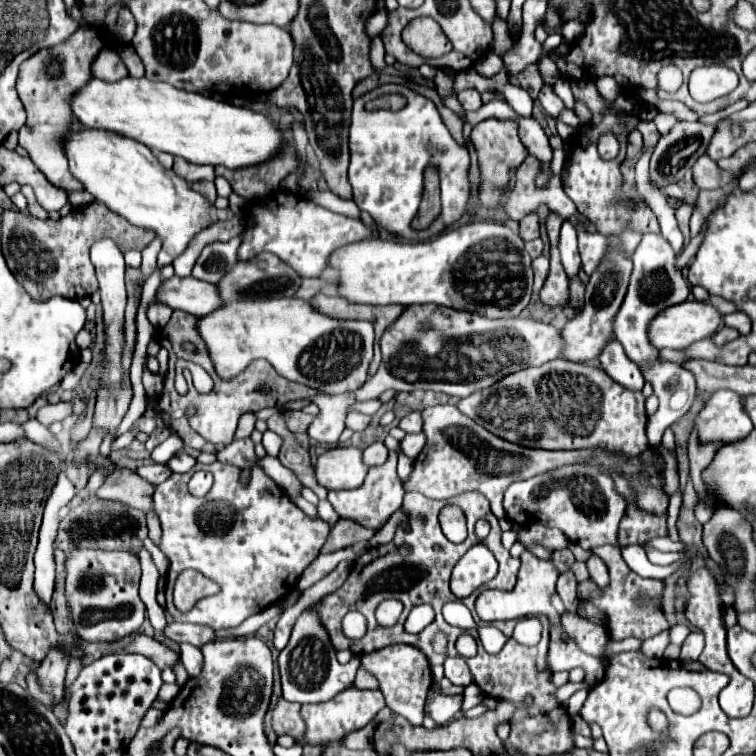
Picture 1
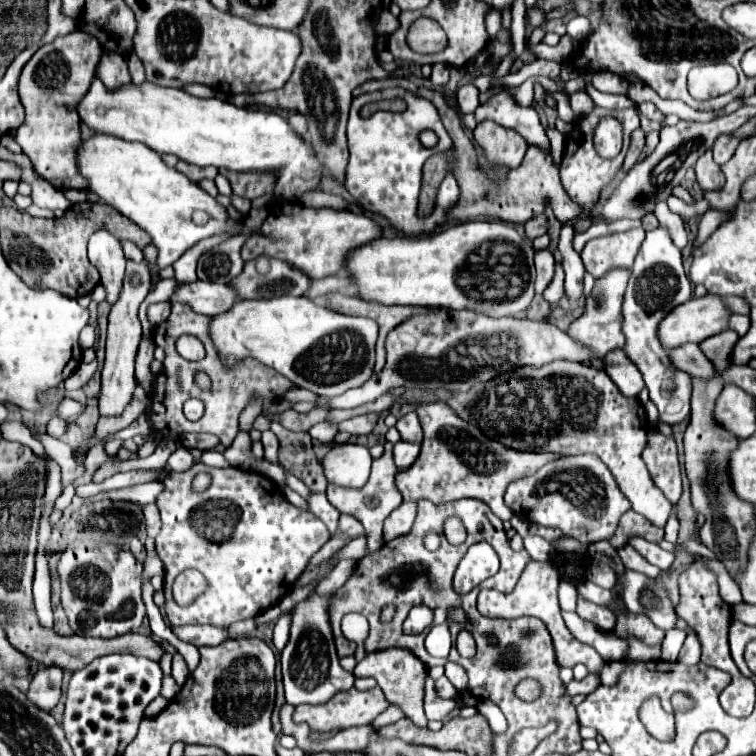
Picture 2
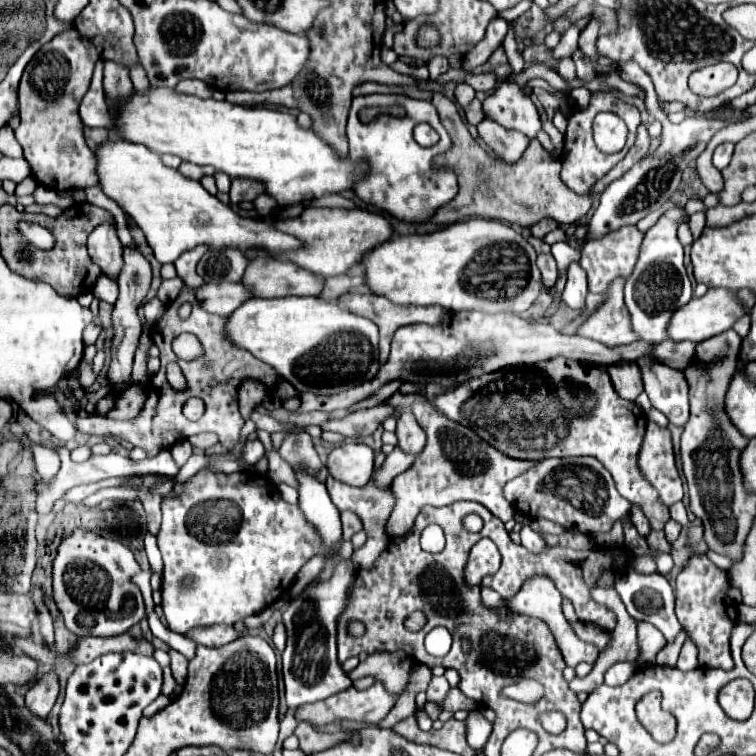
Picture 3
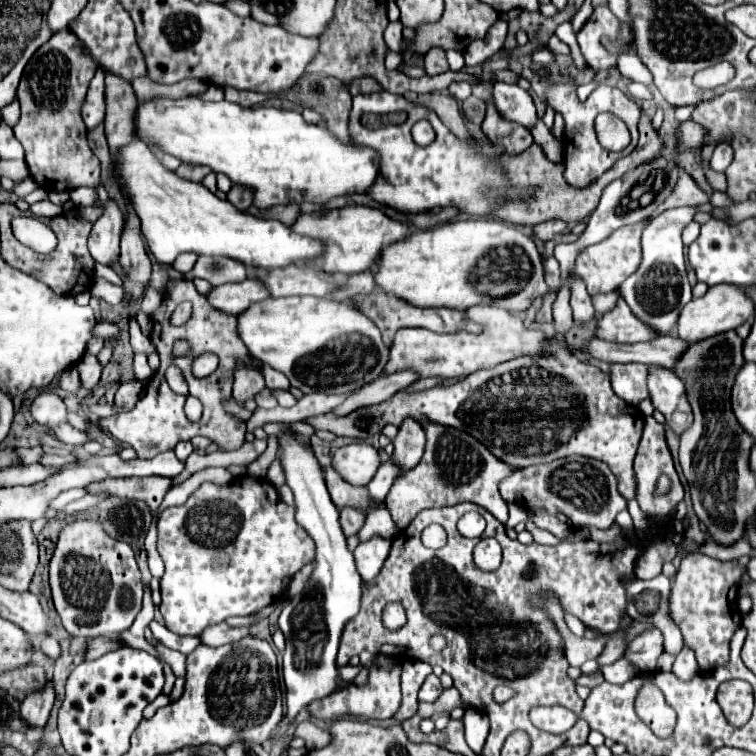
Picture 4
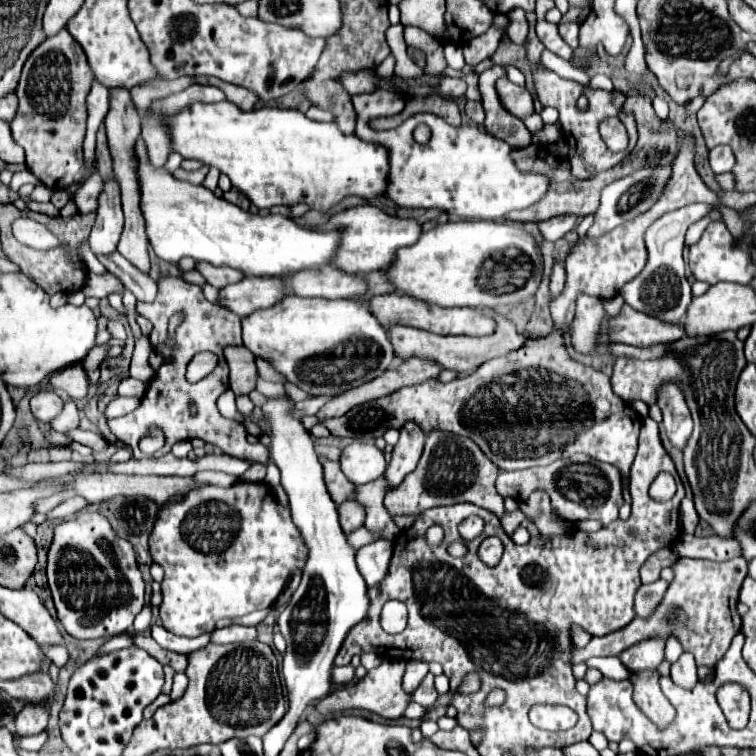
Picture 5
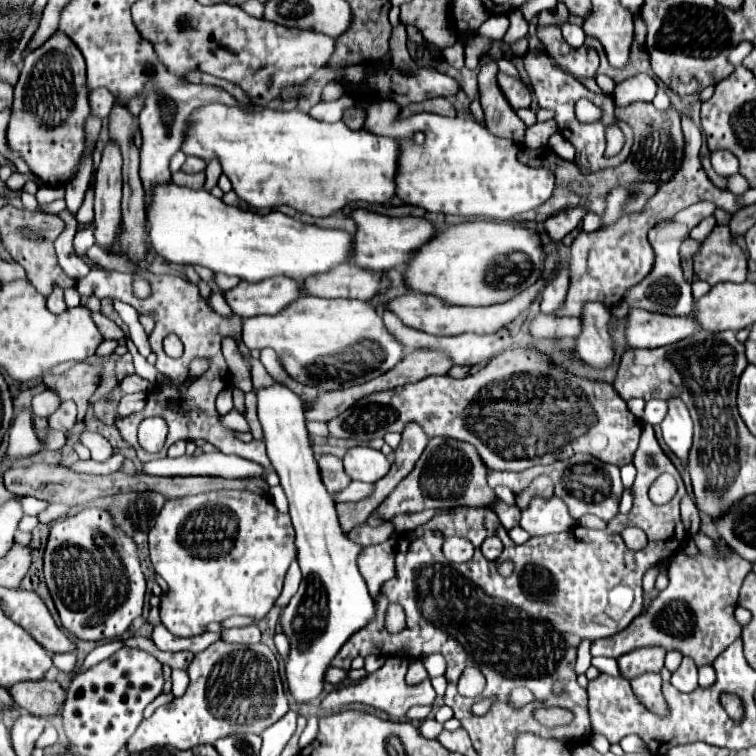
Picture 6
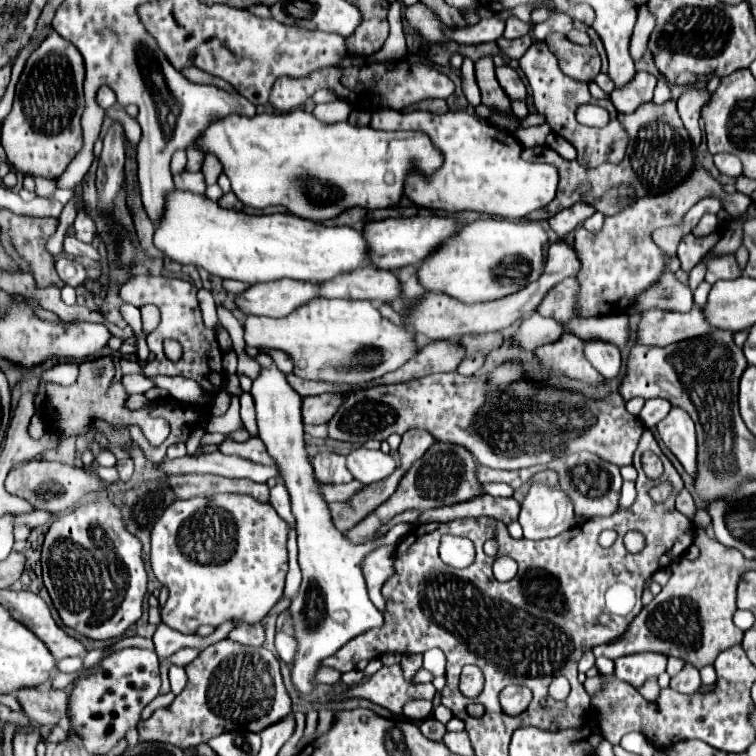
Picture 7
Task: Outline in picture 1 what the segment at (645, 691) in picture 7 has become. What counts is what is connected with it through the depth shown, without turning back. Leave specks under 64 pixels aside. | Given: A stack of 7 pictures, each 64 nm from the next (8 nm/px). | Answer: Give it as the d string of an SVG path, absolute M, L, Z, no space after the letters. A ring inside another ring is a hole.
M650 708L650 712L648 712L648 724L650 724L650 728L654 730L654 732L660 732L660 734L666 734L666 726L668 726L668 720L666 720L666 716L658 710L658 708Z

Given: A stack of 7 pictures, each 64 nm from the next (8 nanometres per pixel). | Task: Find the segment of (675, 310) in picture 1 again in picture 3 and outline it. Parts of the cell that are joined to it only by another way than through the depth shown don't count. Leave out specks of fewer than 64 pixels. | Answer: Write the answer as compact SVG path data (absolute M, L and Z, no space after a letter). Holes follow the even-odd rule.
M710 288L702 298L692 298L682 310L674 312L674 318L670 320L670 334L668 338L674 338L676 342L680 340L690 340L690 342L702 342L708 340L716 334L722 334L730 330L736 320L740 320L746 314L742 300L736 296L736 292L728 288Z

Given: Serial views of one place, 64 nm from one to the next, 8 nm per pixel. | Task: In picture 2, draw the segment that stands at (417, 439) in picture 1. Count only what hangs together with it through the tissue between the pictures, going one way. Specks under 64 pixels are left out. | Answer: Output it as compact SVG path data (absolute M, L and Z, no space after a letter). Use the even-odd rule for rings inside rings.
M398 442L394 446L394 464L400 470L406 470L414 464L414 460L418 458L418 452L420 452L420 444L410 444L410 442Z

